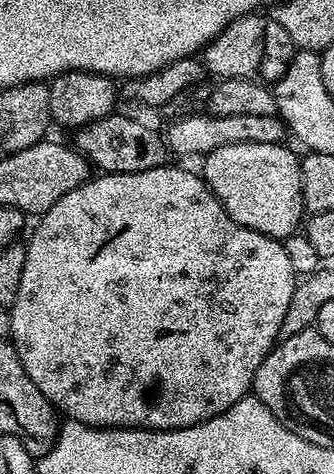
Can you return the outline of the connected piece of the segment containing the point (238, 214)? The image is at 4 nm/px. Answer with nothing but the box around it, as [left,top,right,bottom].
[202,142,306,242]

